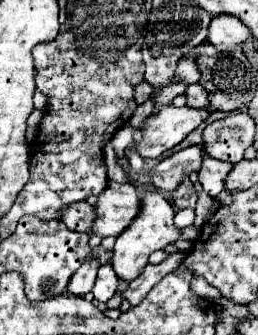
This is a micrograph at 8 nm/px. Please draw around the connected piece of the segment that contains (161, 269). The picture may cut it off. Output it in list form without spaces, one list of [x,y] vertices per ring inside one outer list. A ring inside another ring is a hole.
[[[174,252],[162,264],[156,264],[156,266],[150,264],[148,268],[144,268],[144,272],[136,280],[132,280],[126,288],[126,292],[124,292],[124,298],[130,302],[130,306],[140,304],[146,298],[146,294],[152,290],[152,286],[160,278],[164,278],[170,270],[174,270],[176,264],[180,264],[182,258],[184,258],[184,252]]]

